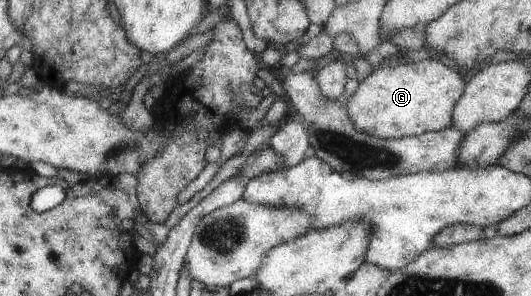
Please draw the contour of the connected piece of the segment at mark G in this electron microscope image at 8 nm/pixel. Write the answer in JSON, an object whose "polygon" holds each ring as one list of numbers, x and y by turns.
{"polygon":[[424,59,413,63,391,64,378,66,357,82,353,95,342,98,342,103,348,109,349,121,355,131,361,131,377,138,400,138,424,134,425,131,443,131,452,126,452,110,456,107,461,94,464,93,465,83,459,72,445,66,439,60]]}

